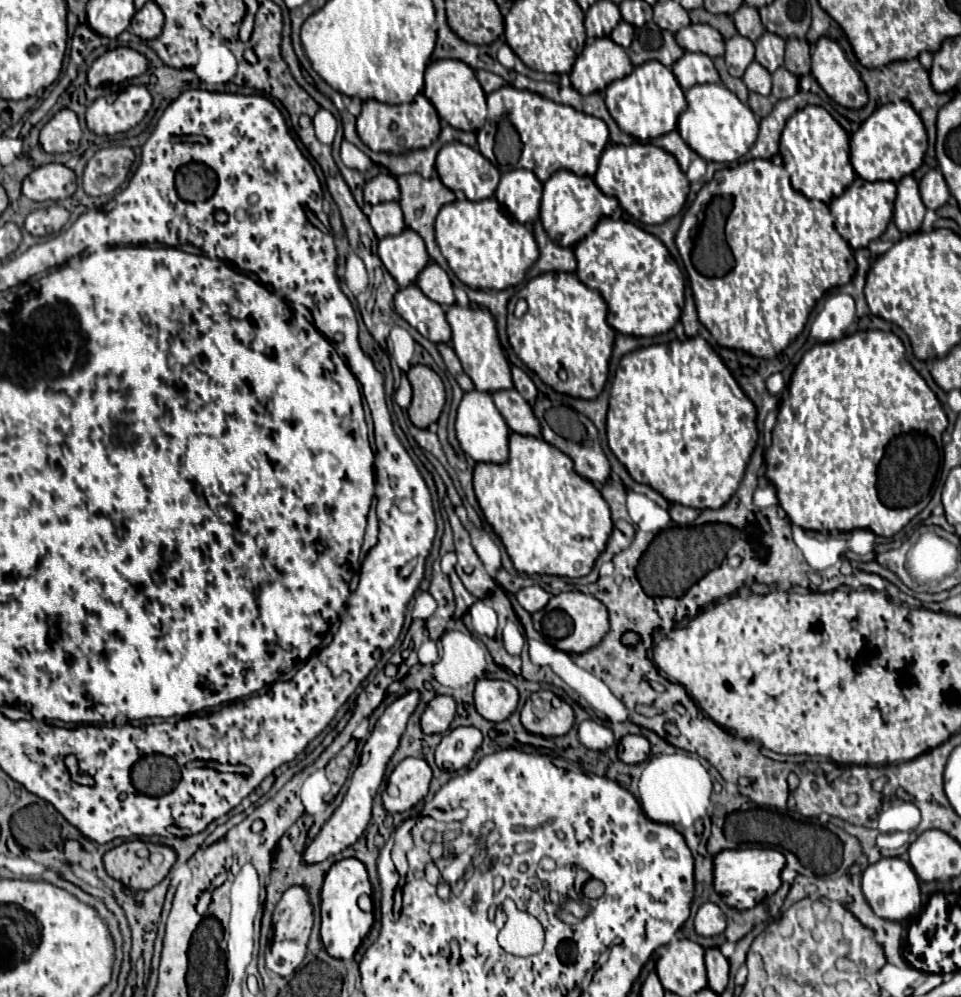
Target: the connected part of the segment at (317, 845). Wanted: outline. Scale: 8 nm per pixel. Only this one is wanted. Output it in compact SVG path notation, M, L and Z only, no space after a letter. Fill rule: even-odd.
M408 691L406 695L398 697L392 705L386 707L386 711L382 713L382 717L376 721L374 725L374 731L370 735L370 739L366 741L364 749L362 749L362 755L360 755L360 763L356 767L356 771L352 773L352 779L350 779L350 787L342 799L342 805L334 811L334 815L324 823L322 831L318 833L318 837L314 839L314 843L310 843L310 847L304 851L304 859L306 863L318 863L318 861L324 861L326 857L330 855L336 855L340 853L342 849L354 845L362 833L366 831L366 825L370 821L370 815L372 815L372 801L374 801L374 795L378 793L378 787L382 783L382 777L384 777L384 771L386 771L386 765L390 761L390 757L394 755L394 751L398 749L398 743L400 743L400 737L406 729L406 723L408 723L408 717L414 713L416 705L420 701L420 693L418 691Z

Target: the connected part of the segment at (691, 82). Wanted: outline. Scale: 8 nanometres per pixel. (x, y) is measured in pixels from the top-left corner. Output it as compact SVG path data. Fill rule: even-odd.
M686 51L678 63L674 63L672 73L676 75L680 87L686 91L700 83L720 83L718 71L714 69L714 63L708 55L702 53L690 53Z

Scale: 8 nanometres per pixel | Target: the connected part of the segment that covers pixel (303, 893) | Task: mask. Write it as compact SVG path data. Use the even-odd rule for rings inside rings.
M292 885L290 889L284 891L282 899L278 901L276 909L274 909L274 941L270 945L270 949L266 951L266 967L282 977L288 977L296 971L296 967L302 963L304 955L306 955L306 943L310 937L310 929L312 929L312 905L310 905L310 897L306 887L302 885Z

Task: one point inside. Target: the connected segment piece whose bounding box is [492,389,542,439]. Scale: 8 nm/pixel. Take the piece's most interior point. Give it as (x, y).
(517, 413)

